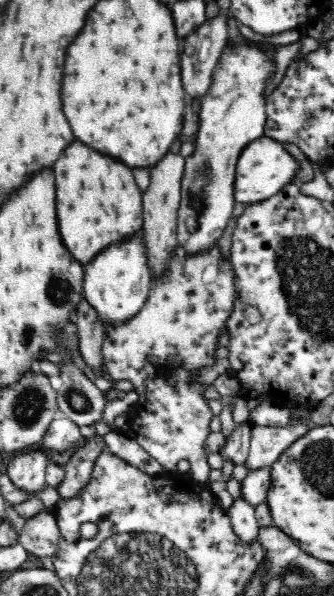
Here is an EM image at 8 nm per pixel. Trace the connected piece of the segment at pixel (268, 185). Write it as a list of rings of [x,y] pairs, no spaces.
[[[264,135],[256,141],[250,141],[240,153],[234,181],[234,199],[238,202],[252,205],[268,200],[292,182],[299,173],[299,163],[284,149],[283,144]]]

